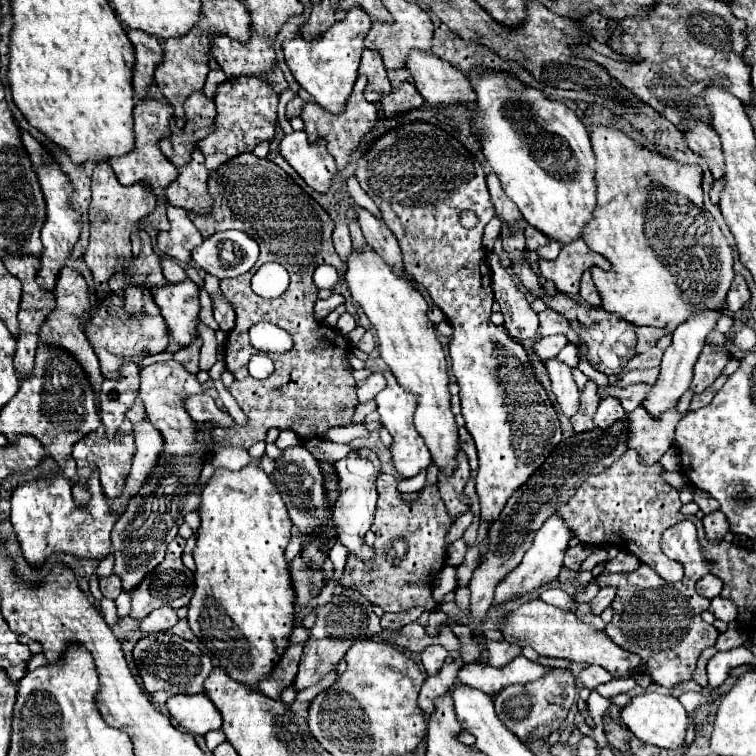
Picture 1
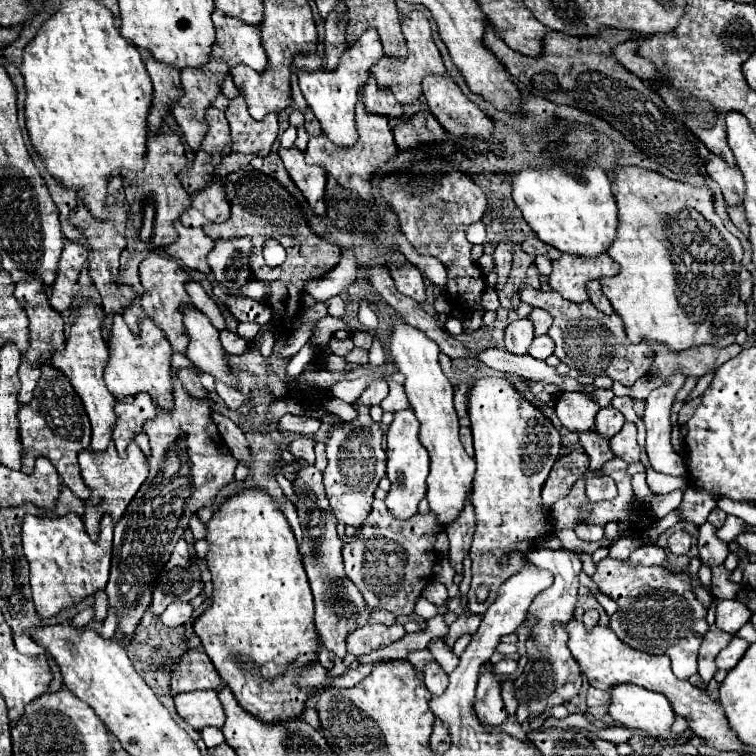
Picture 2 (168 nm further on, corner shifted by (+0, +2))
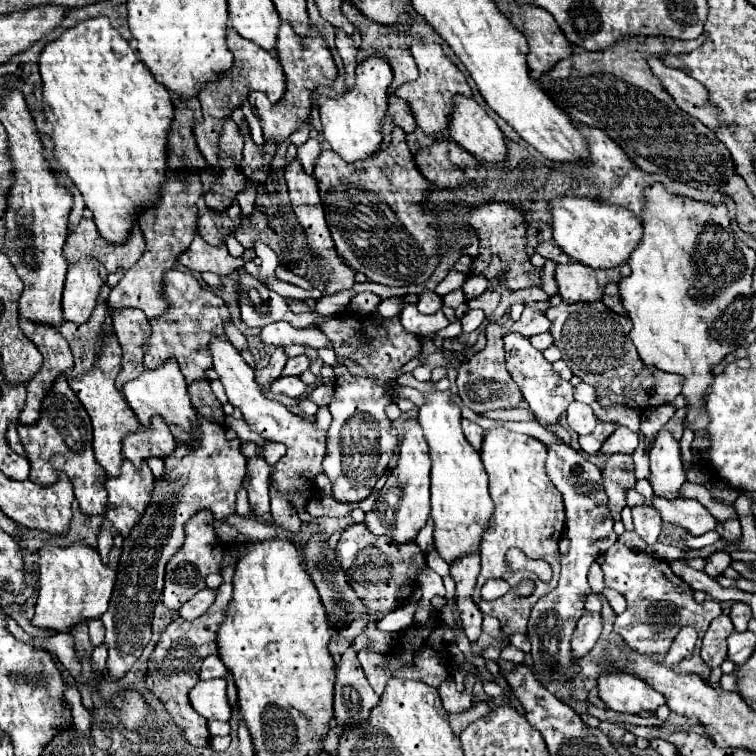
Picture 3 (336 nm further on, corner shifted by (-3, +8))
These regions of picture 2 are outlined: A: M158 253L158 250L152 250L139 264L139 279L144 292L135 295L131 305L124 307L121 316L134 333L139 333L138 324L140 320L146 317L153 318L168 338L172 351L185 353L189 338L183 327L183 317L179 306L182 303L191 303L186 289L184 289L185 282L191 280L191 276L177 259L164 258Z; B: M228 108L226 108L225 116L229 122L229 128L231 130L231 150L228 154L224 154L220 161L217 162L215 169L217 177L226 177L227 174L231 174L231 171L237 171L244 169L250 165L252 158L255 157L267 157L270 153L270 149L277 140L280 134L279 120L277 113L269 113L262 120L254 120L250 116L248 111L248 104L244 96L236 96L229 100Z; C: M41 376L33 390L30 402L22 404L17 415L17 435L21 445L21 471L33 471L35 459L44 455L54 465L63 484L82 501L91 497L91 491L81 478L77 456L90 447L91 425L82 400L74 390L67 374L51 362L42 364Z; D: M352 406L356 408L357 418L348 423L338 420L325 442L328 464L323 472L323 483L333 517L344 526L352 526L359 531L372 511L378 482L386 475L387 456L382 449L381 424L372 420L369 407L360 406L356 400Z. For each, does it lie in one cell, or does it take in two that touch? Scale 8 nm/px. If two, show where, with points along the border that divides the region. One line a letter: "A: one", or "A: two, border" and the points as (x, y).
A: one
B: one
C: one
D: one

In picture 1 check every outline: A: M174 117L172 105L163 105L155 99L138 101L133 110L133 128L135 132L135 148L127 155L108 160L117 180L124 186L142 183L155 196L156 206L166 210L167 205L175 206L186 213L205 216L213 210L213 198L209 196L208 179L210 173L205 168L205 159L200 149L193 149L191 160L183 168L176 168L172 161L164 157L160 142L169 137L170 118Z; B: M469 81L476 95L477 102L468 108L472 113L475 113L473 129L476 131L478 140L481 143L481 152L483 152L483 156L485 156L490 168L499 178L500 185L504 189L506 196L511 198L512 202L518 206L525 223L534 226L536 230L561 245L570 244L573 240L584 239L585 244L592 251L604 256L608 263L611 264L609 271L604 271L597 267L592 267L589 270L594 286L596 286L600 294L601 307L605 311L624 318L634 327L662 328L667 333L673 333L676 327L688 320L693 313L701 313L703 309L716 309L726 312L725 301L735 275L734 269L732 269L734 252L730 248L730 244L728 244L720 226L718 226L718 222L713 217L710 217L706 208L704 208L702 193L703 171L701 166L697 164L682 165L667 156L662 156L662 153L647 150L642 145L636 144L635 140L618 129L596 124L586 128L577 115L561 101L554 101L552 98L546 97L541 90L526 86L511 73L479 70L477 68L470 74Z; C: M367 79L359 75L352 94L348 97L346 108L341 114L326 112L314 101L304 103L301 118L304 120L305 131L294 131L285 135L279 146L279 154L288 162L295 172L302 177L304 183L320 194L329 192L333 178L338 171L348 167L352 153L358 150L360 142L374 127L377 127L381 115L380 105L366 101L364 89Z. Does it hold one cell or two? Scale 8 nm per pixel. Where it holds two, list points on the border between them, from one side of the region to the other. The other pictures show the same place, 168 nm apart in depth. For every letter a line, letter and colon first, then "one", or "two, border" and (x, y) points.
A: two, border (179, 168), (175, 179), (164, 189), (167, 204)
B: two, border (589, 128), (588, 135), (595, 158), (596, 202), (592, 216), (582, 232), (582, 238)
C: two, border (305, 130), (307, 138), (312, 142), (320, 139), (324, 142), (325, 148), (339, 170)

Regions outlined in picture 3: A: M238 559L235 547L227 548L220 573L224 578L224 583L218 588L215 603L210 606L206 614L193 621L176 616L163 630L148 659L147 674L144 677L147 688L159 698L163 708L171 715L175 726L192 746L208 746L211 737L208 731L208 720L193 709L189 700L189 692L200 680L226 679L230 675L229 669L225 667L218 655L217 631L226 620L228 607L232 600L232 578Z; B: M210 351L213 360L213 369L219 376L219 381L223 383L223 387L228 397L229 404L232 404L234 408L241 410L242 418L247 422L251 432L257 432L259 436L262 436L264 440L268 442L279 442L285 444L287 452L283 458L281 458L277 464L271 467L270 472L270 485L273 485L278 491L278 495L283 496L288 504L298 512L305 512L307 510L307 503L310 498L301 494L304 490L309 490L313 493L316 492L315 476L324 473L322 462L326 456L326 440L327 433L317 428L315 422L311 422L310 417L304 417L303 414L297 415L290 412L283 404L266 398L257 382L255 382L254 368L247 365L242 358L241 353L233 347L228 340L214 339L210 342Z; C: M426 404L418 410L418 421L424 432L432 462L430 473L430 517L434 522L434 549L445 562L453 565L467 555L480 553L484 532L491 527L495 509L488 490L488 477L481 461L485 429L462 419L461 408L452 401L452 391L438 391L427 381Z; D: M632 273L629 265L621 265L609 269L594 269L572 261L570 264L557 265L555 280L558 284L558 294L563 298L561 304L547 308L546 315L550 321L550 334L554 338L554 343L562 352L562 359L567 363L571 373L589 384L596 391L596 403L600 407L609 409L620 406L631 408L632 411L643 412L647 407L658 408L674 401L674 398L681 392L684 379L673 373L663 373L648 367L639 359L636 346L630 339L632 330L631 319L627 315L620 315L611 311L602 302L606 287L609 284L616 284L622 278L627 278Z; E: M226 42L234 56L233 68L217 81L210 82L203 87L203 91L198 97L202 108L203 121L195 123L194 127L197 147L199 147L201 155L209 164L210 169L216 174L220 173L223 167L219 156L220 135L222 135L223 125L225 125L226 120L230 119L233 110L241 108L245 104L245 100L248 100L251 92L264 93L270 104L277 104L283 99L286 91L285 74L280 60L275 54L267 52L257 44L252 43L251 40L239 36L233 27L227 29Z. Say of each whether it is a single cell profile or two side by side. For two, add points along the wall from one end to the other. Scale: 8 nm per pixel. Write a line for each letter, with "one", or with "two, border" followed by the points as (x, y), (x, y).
A: two, border (217, 655), (209, 655), (201, 663), (200, 679)
B: one
C: two, border (462, 419), (461, 429), (464, 437), (479, 451)
D: two, border (601, 301), (581, 302), (562, 302)
E: one

